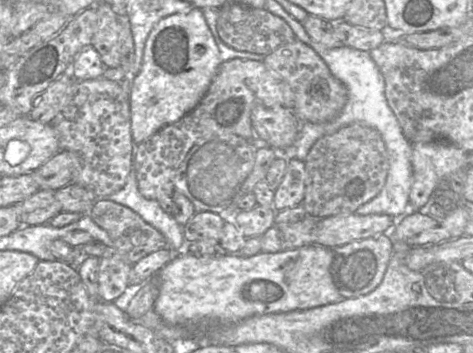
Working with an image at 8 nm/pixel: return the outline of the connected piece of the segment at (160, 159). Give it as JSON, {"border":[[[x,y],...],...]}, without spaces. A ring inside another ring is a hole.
{"border":[[[235,58],[221,62],[206,95],[193,111],[177,122],[163,127],[143,143],[135,146],[133,141],[132,167],[134,162],[141,195],[157,201],[171,197],[181,163],[199,139],[235,134],[253,141],[255,133],[251,111],[256,105],[293,109],[294,95],[288,84],[273,74],[262,61]]]}

